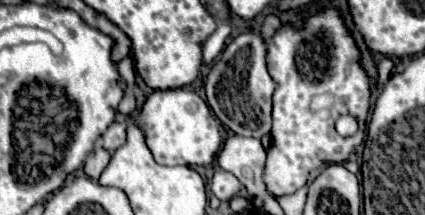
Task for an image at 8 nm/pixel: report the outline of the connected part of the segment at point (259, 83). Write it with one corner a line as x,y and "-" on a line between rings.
258,30
236,36
222,50
220,58
214,62
204,82
208,106
218,116
218,120
234,134
252,138
262,138
270,134
274,88
276,84
266,70
266,44
262,42

